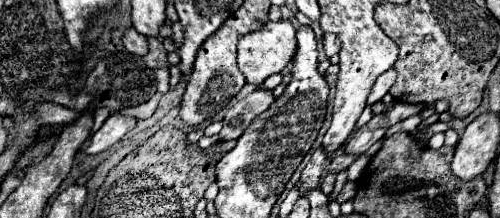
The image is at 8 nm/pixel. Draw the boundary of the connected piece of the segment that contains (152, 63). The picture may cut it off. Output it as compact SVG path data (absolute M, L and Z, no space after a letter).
M149 37L149 53L145 55L145 65L151 69L169 69L169 61L167 61L167 51L163 49L163 43L157 37Z

